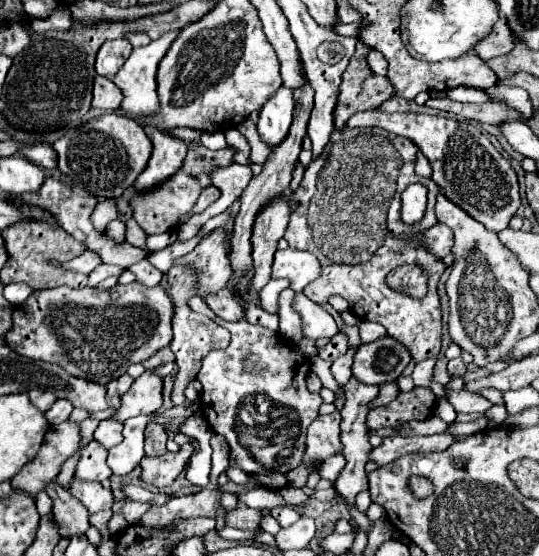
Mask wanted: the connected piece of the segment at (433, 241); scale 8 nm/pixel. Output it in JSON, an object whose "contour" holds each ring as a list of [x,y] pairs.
{"contour":[[[437,223],[425,233],[425,245],[429,247],[429,251],[443,259],[453,247],[453,231],[443,223]]]}

